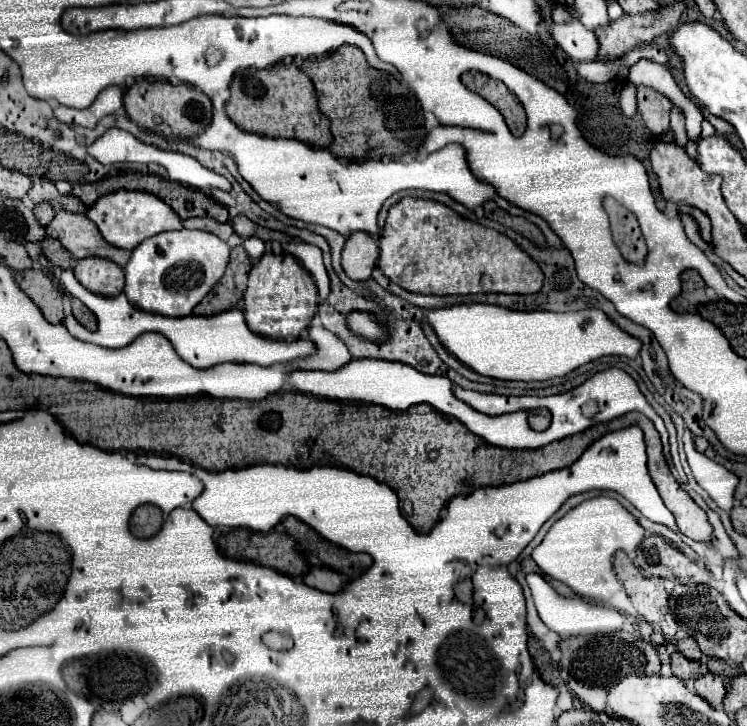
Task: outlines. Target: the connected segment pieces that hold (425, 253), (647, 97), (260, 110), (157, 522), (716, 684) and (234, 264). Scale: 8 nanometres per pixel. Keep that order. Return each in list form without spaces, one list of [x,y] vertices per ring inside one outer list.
[[[404,197],[390,207],[380,235],[380,271],[396,285],[424,295],[538,293],[544,273],[508,235],[464,219],[438,201]]]
[[[638,87],[638,111],[646,123],[646,127],[658,135],[668,129],[668,115],[672,109],[672,101],[662,93],[650,87]]]
[[[280,61],[268,69],[238,71],[230,83],[226,113],[240,129],[250,133],[290,137],[312,147],[328,147],[332,143],[330,121],[318,111],[314,85],[292,61]]]
[[[140,505],[130,517],[130,531],[136,537],[152,537],[162,527],[162,511],[156,505]]]
[[[706,673],[706,675],[700,675],[696,681],[694,681],[694,689],[696,693],[710,701],[710,705],[714,707],[720,707],[722,705],[722,699],[726,695],[726,689],[724,689],[724,679],[720,675],[714,675],[714,673]]]
[[[234,247],[230,253],[230,263],[226,267],[224,277],[212,287],[212,291],[194,307],[194,315],[214,315],[236,307],[242,299],[248,283],[250,261],[244,247]]]

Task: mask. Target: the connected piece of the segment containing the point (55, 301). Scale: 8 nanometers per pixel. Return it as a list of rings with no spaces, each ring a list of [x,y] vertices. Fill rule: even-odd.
[[[26,269],[14,275],[18,287],[38,305],[46,321],[62,323],[62,291],[54,287],[52,279],[42,269]]]

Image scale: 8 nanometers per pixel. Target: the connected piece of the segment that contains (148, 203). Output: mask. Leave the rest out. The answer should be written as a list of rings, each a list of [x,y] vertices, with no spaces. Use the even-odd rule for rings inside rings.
[[[118,189],[114,193],[102,195],[92,207],[88,207],[86,217],[96,223],[100,229],[102,237],[120,249],[134,249],[140,241],[158,235],[162,231],[172,231],[172,229],[182,229],[180,217],[156,195],[146,193],[146,191],[126,191]]]

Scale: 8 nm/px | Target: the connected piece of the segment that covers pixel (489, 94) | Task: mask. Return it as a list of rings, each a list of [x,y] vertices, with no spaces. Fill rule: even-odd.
[[[466,71],[462,75],[462,83],[470,91],[478,93],[488,103],[492,103],[502,113],[502,117],[506,119],[506,125],[516,137],[526,129],[526,113],[522,103],[516,99],[516,95],[508,91],[508,87],[502,81],[496,81],[480,71]]]

